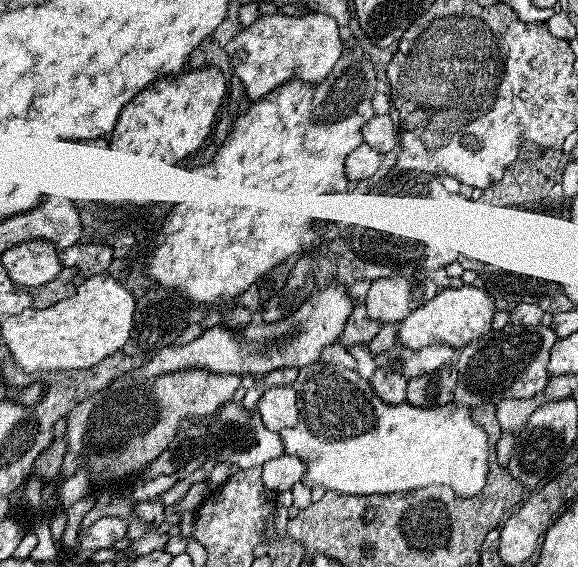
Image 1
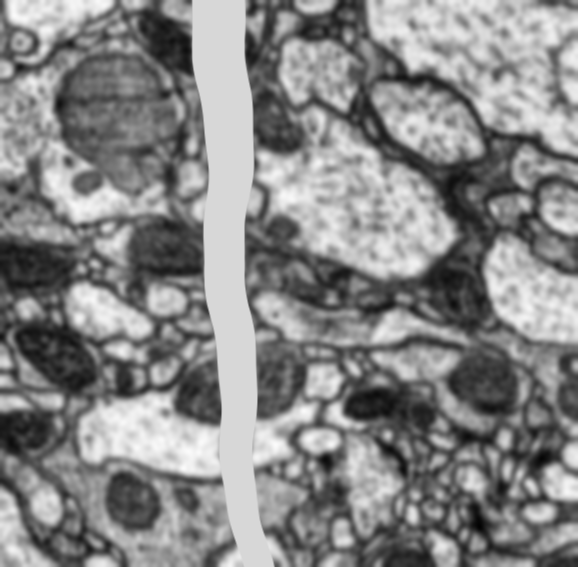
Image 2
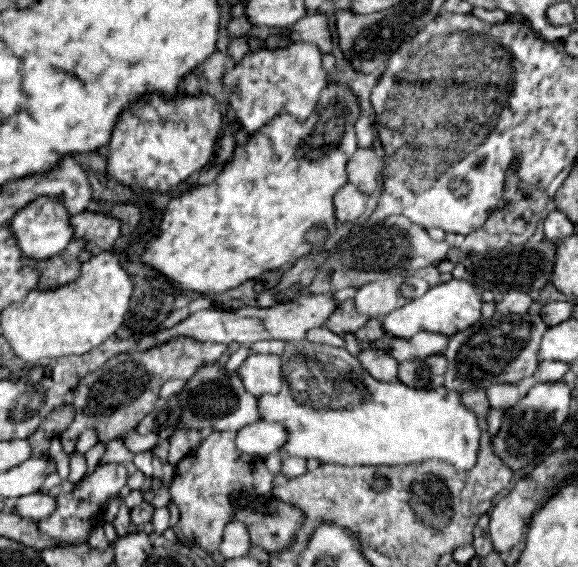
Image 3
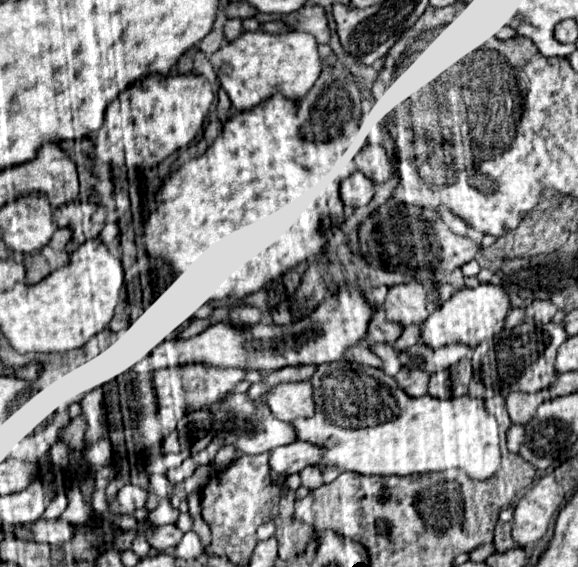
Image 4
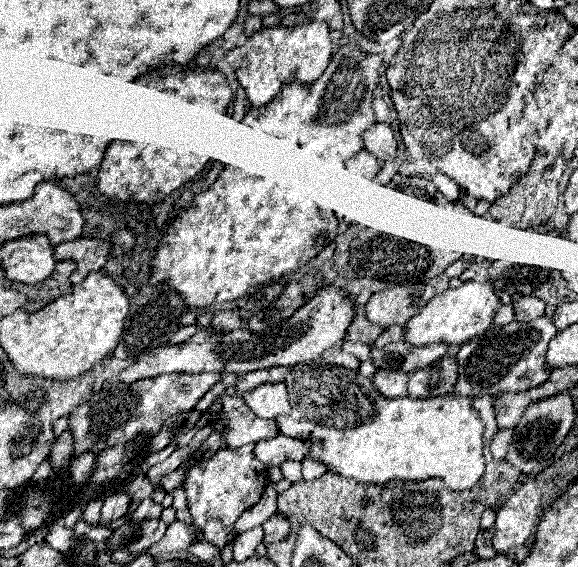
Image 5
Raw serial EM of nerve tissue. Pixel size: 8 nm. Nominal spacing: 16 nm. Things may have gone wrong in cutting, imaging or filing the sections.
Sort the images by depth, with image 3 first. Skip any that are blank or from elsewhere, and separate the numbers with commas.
3, 2, 1, 4, 5

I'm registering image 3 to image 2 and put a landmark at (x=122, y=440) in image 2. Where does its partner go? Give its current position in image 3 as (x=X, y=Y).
(x=434, y=438)

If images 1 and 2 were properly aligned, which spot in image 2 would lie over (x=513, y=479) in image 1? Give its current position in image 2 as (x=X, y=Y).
(x=49, y=451)

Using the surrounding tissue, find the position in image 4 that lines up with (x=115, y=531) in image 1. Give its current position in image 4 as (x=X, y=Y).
(x=136, y=499)

